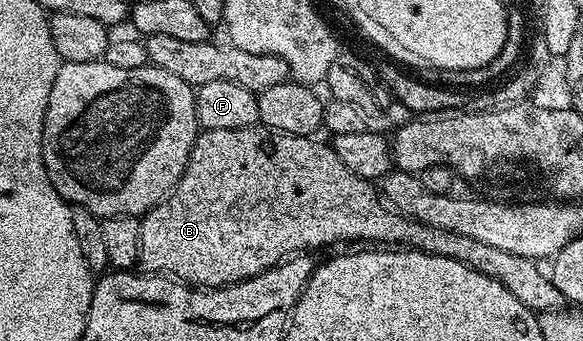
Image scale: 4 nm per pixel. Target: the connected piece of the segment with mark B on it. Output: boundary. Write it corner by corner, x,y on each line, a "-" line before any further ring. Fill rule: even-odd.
255,126
252,128
241,128
240,130
202,130
199,131
196,142
190,151
190,157
186,163
184,174
178,180
178,185
171,191
166,199
159,202
154,208
151,208
145,216
141,217
140,223
140,250
138,258
141,267
150,274
169,274
191,286
201,286
204,288
225,288
227,284
238,284
241,280
250,280
256,274
260,274
269,268
275,268
284,260
290,259
291,256
309,253
310,248
326,248
329,244
334,244
337,240
375,240
378,246
405,246
410,250
421,250
430,252
434,256
447,256
453,260
466,264
472,270
500,282
524,306
528,306
534,313
553,312
563,307
564,301
560,290
551,282
549,275
542,272
535,261
528,258
520,258
520,254
508,254
508,250
496,250
496,246
488,246
485,242
476,242
476,238
465,237
464,234
449,232
440,228
433,228
427,224
421,224
420,221
408,216
403,216
394,211
385,199
380,195
379,189
371,181
365,180
362,176
352,174
340,158
336,158
333,147
329,143
321,144
318,138
309,136
293,136
283,132
273,132
271,128

